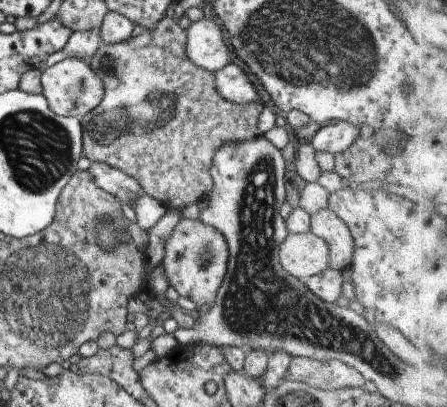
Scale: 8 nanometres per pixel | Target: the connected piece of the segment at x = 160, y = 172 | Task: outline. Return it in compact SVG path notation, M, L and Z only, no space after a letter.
M166 16L152 29L134 26L132 35L125 42L110 45L101 43L96 52L90 57L90 60L87 61L87 65L95 73L95 77L100 79L103 88L103 97L96 107L79 119L80 128L82 129L81 149L83 157L87 158L90 163L104 163L110 168L118 169L121 173L133 178L145 195L158 200L167 209L182 209L191 203L198 202L202 199L202 196L210 194L213 182L210 178L209 170L215 152L226 143L244 142L245 140L255 139L260 135L257 129L257 121L259 113L264 107L260 101L249 102L248 104L234 104L220 97L215 91L212 75L208 71L193 65L185 57L185 52L183 51L185 45L186 31L178 26L176 17L170 18Z

